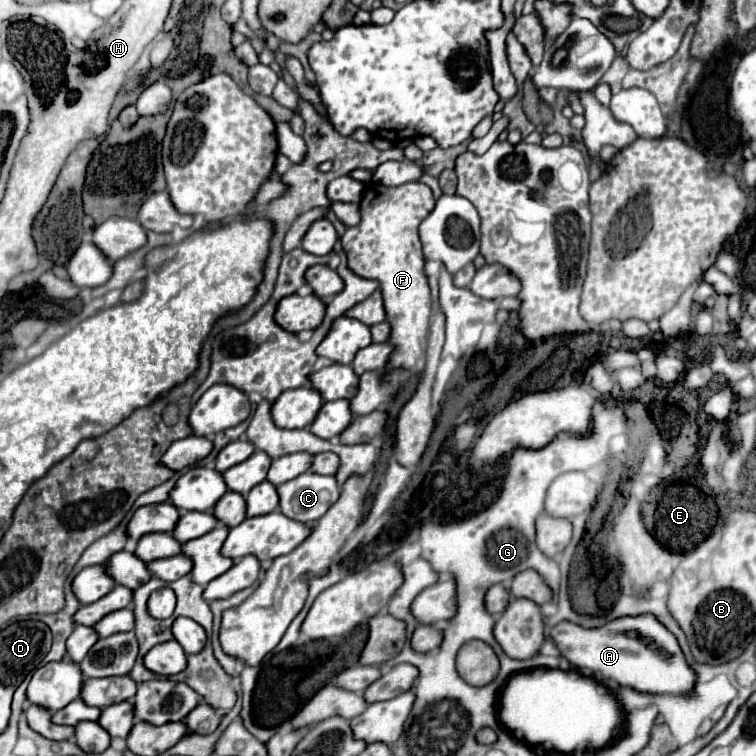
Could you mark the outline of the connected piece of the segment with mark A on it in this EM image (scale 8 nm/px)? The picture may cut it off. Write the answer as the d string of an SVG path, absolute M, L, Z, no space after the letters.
M637 614L637 616L621 616L615 618L599 628L583 628L575 622L561 622L551 630L551 638L561 650L561 656L567 658L577 668L589 668L595 676L603 678L605 682L617 684L621 688L633 688L645 694L693 694L697 674L687 664L677 638L653 616L653 614Z

